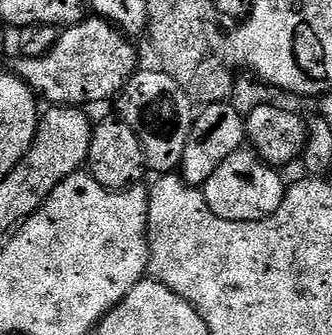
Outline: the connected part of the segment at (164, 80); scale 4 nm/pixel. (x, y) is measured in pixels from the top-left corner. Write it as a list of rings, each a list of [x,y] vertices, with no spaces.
[[[138,68],[116,98],[116,116],[135,131],[135,139],[143,147],[146,170],[153,175],[176,173],[181,168],[183,150],[191,139],[191,127],[195,120],[194,101],[184,93],[183,87],[171,75],[160,68]]]

